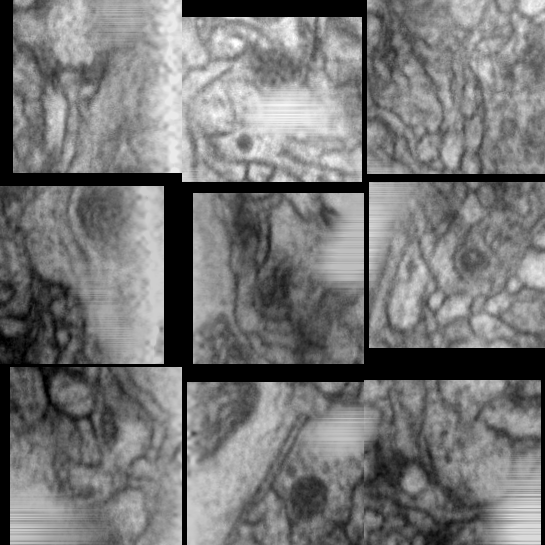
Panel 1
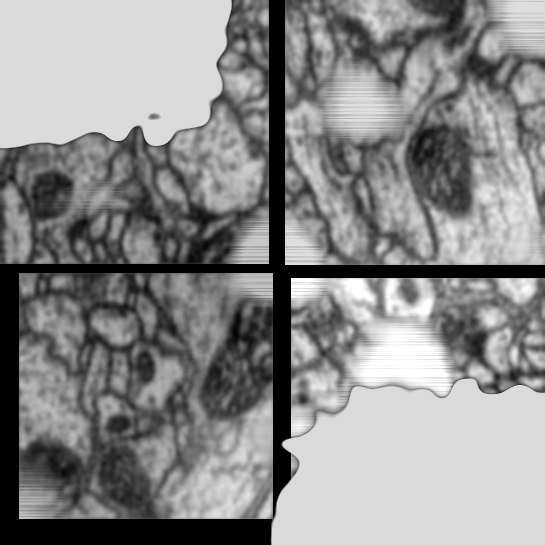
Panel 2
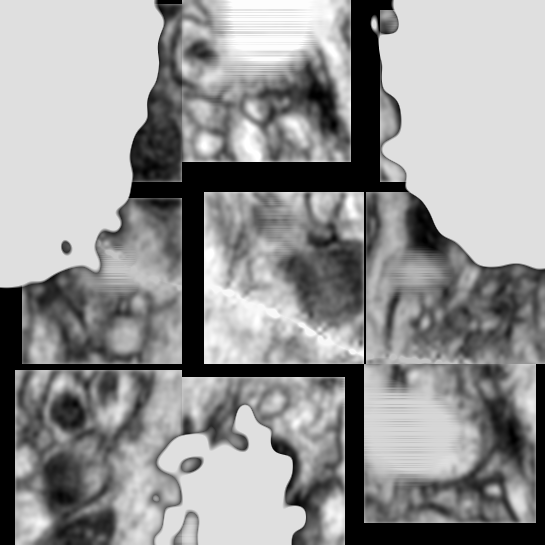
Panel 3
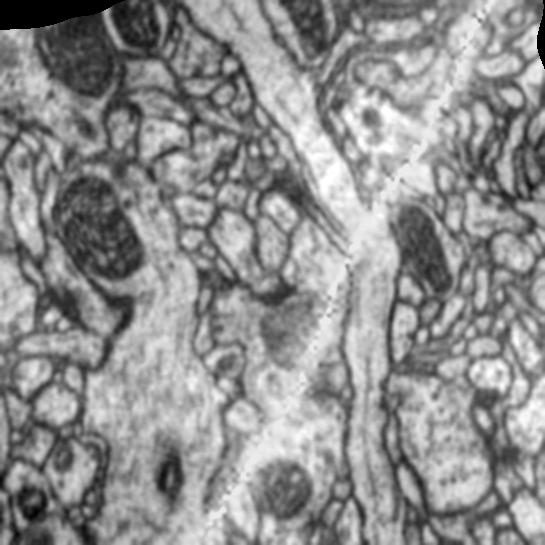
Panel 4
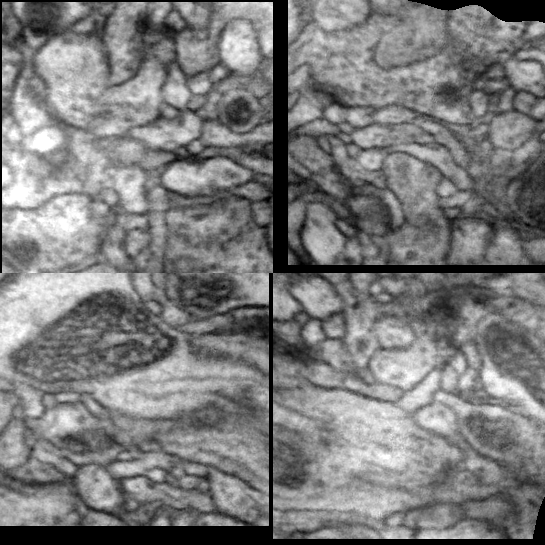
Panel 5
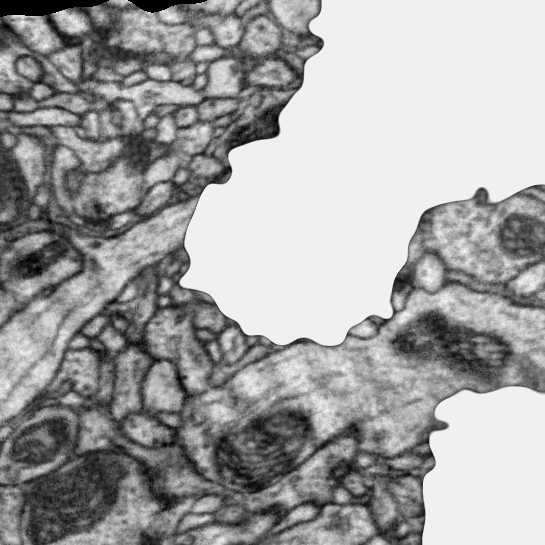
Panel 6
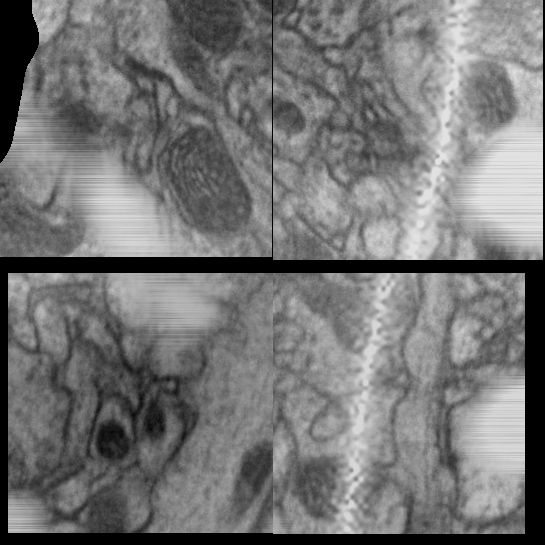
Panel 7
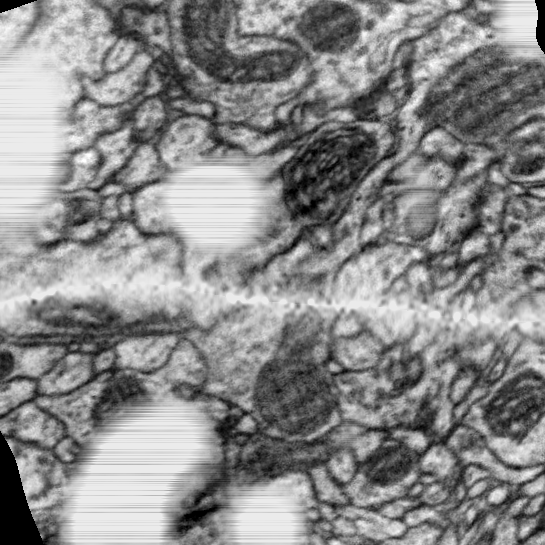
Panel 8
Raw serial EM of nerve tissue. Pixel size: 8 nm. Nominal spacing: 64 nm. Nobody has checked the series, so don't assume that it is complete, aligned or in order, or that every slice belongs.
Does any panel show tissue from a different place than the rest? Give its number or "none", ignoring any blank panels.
none

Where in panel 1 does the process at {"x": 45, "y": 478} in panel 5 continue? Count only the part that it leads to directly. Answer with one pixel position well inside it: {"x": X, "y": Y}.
{"x": 68, "y": 441}

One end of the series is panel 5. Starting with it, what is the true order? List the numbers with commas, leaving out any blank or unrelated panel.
5, 1, 2, 6, 4, 3, 7, 8

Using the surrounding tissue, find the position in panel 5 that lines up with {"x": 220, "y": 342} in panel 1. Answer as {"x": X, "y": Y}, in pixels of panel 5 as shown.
{"x": 148, "y": 340}

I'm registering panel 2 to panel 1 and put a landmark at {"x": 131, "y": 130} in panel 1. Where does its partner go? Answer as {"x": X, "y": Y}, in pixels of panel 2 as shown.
{"x": 440, "y": 94}

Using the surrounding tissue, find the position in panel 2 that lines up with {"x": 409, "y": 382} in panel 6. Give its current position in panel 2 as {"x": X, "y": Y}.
{"x": 220, "y": 311}

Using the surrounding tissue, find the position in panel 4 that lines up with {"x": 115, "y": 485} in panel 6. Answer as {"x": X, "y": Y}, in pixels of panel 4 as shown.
{"x": 80, "y": 79}

